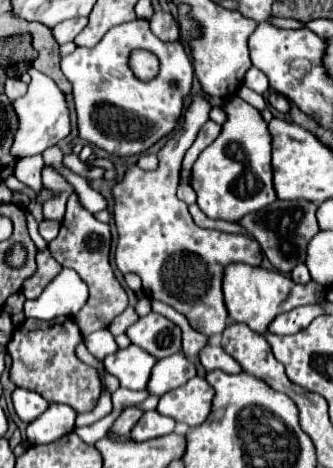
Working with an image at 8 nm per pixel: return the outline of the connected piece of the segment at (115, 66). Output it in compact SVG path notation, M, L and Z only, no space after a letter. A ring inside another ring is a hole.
M135 19L135 21L109 29L107 35L93 49L77 47L71 55L61 59L61 71L73 85L73 103L77 113L79 137L111 155L139 155L145 149L149 149L153 143L157 143L161 137L165 137L179 123L179 117L185 109L185 99L191 91L191 81L193 81L193 65L189 61L185 47L179 41L165 43L157 39L149 29L149 21L145 19ZM137 47L153 51L161 61L161 71L153 81L143 83L135 79L127 65L131 49L137 49Z

